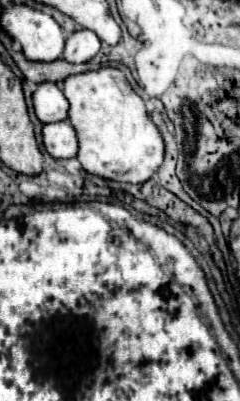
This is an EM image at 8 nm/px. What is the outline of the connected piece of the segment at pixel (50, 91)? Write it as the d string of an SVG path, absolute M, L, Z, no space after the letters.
M55 83L37 85L37 91L33 93L33 105L41 123L65 121L69 113L69 101L63 97L61 87Z

